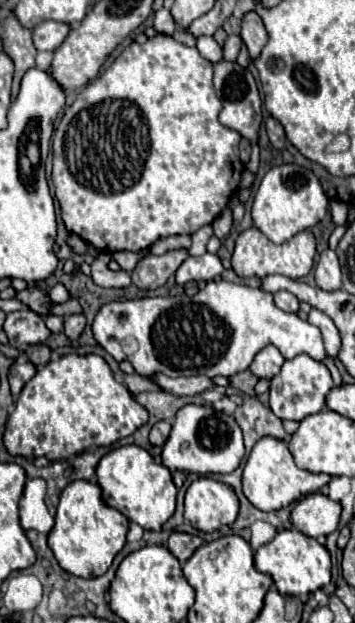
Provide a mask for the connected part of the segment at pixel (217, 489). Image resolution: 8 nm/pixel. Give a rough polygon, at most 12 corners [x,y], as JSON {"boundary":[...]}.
{"boundary":[[198,478],[186,490],[184,518],[202,532],[232,526],[238,496]]}

